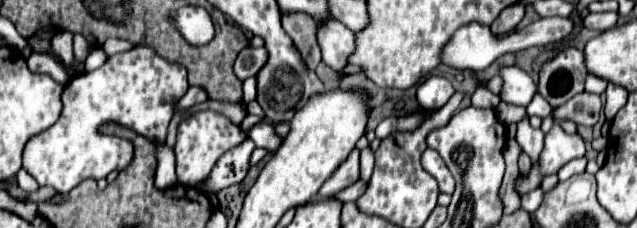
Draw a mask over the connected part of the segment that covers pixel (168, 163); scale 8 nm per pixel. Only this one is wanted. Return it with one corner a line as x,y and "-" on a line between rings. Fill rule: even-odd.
156,145
158,149
158,169
156,169
156,189
168,189
176,183
174,171
174,151
168,145

